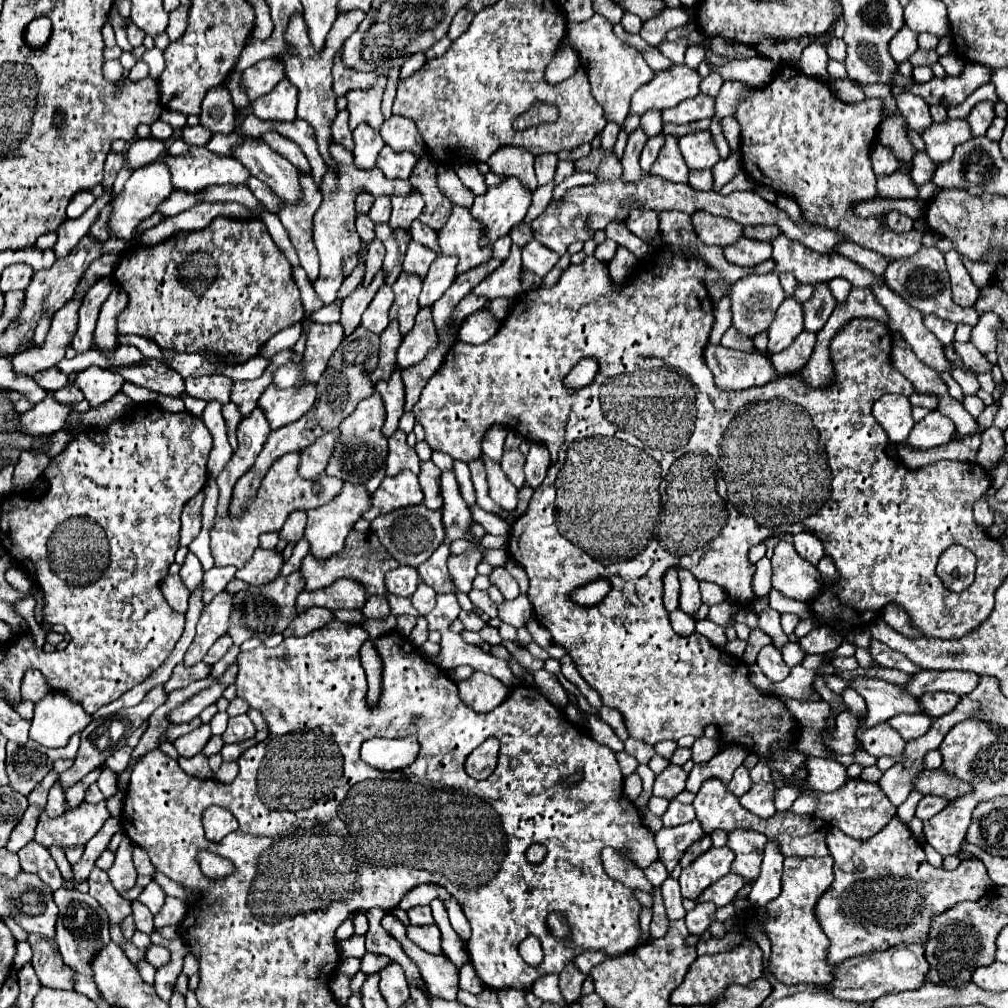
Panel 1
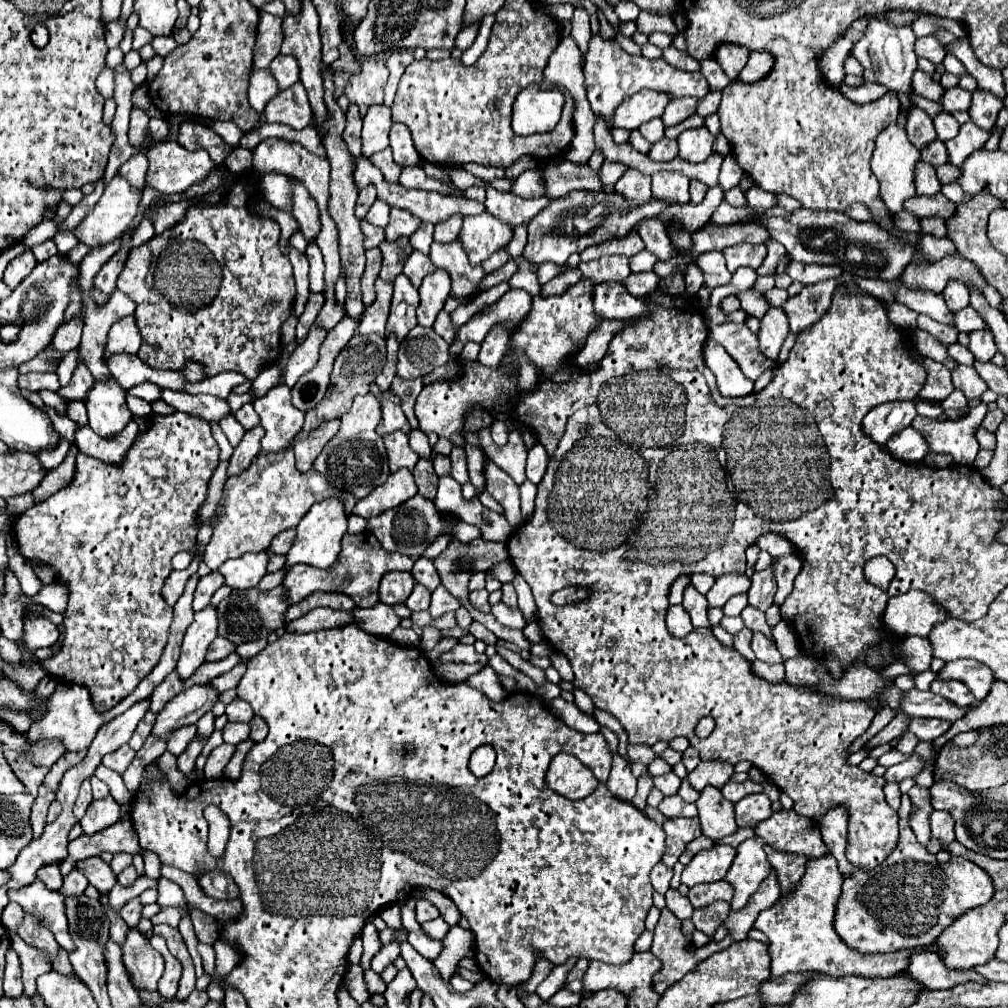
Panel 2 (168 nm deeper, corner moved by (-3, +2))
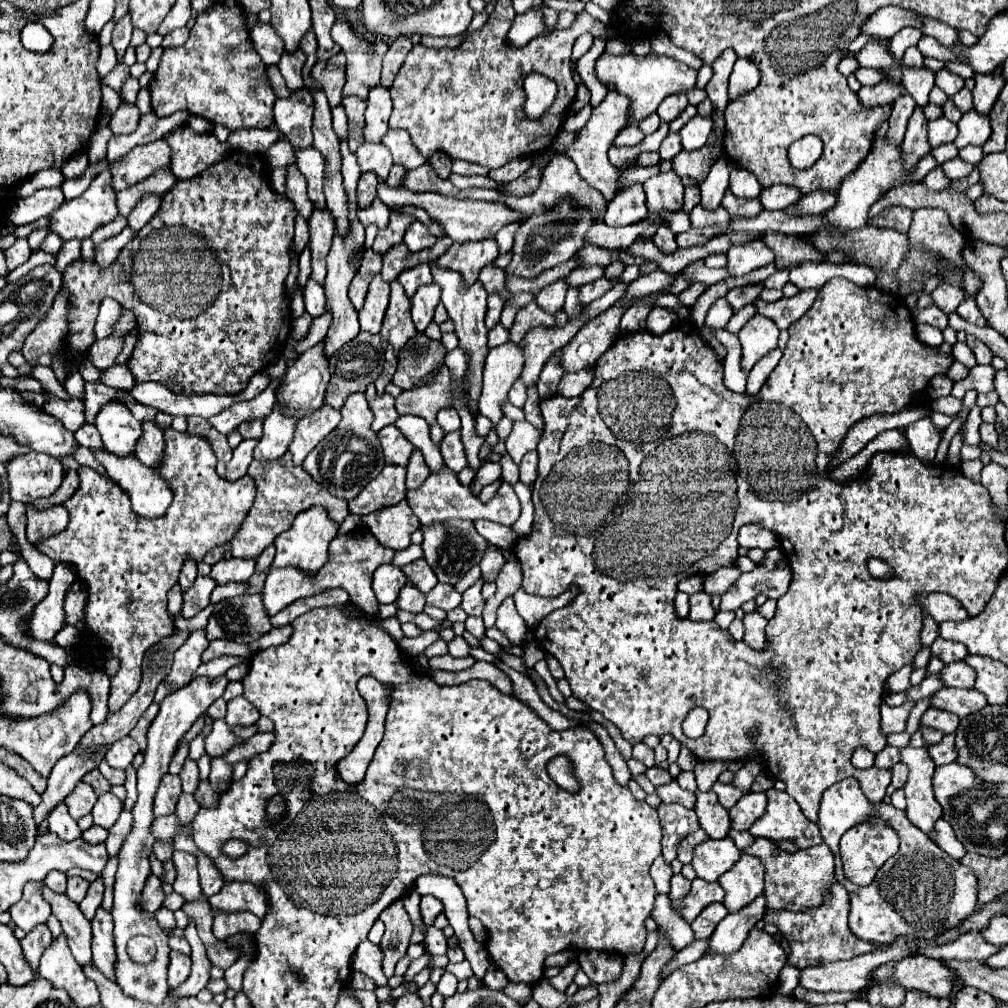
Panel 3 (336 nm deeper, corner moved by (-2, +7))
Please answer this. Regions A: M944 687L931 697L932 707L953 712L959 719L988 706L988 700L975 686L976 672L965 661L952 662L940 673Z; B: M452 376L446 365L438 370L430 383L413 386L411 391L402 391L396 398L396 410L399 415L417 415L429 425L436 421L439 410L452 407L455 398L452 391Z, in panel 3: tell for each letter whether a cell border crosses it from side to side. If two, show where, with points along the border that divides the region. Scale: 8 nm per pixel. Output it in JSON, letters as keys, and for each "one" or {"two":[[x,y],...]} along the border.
{"A":{"two":[[944,687],[959,687],[973,687]]},"B":"one"}

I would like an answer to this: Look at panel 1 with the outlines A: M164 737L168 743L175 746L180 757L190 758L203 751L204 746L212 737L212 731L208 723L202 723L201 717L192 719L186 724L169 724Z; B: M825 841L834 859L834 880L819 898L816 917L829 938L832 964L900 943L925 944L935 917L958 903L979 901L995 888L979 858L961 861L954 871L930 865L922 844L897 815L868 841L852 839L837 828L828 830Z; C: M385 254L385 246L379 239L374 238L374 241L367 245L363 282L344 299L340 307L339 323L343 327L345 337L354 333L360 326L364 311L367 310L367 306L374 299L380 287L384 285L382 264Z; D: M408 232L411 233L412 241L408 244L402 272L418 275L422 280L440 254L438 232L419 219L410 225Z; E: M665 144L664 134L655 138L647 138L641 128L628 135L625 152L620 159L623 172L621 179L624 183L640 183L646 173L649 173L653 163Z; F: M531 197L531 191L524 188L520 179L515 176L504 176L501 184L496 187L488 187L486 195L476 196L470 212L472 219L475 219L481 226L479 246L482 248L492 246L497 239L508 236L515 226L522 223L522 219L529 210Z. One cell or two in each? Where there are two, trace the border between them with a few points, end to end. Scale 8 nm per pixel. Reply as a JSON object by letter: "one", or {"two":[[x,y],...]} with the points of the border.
{"A":{"two":[[202,723],[193,730],[177,737],[171,743]]},"B":"one","C":{"two":[[381,270],[374,275],[368,284],[361,284]]},"D":{"two":[[412,240],[426,246],[437,254]]},"E":{"two":[[648,138],[642,146],[639,156],[639,166],[645,173]]},"F":"one"}

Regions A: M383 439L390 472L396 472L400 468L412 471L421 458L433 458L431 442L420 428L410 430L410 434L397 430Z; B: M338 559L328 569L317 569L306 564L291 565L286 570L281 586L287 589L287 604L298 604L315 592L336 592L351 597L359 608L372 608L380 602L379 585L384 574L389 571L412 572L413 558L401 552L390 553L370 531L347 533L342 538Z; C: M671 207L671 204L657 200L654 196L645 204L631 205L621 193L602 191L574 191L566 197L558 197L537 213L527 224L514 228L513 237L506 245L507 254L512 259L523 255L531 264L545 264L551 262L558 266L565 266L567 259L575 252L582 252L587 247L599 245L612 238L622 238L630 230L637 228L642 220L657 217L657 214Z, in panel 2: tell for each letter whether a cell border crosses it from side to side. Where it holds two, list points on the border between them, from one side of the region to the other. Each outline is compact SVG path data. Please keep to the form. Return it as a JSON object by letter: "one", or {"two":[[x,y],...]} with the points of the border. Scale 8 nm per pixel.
{"A":{"two":[[408,434],[409,446],[421,457]]},"B":"one","C":{"two":[[527,224],[526,241],[522,254]]}}

